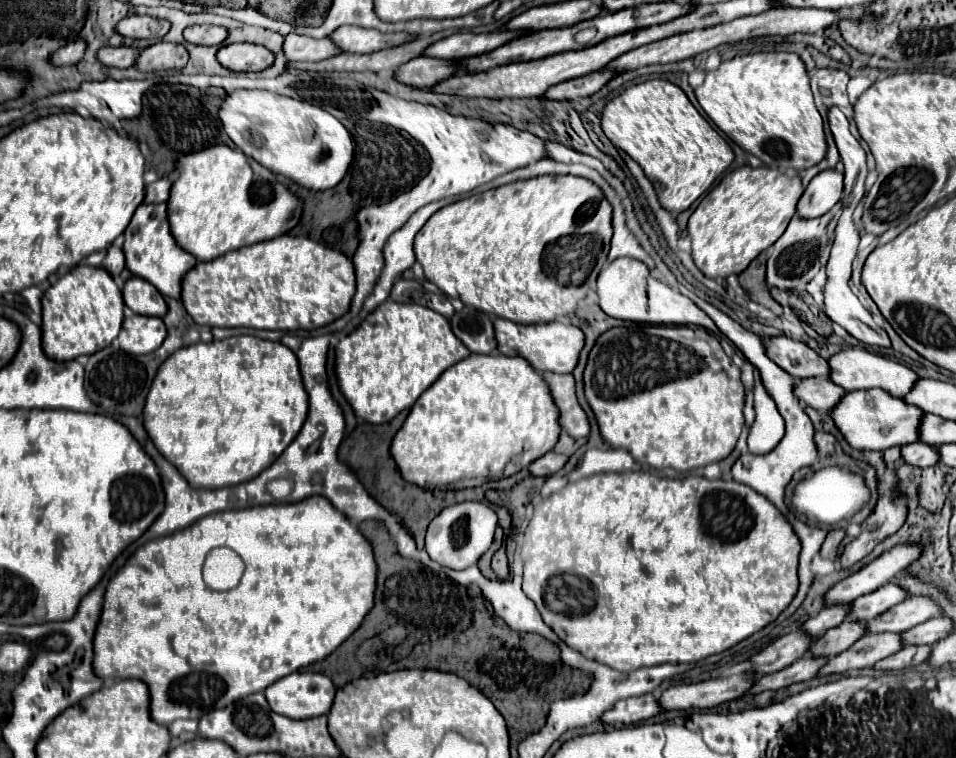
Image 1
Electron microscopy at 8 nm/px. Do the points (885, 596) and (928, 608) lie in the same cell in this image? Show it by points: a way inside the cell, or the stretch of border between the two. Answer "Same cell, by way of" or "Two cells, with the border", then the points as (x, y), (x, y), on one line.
Two cells, with the border (865, 624), (875, 619), (878, 615), (883, 615), (890, 607), (895, 607), (898, 603), (904, 602), (904, 599), (907, 599), (909, 596)

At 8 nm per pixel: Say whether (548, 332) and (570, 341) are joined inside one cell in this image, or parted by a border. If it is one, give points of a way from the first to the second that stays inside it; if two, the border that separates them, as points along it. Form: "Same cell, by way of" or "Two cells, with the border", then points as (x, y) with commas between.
Same cell, by way of (570, 337)

